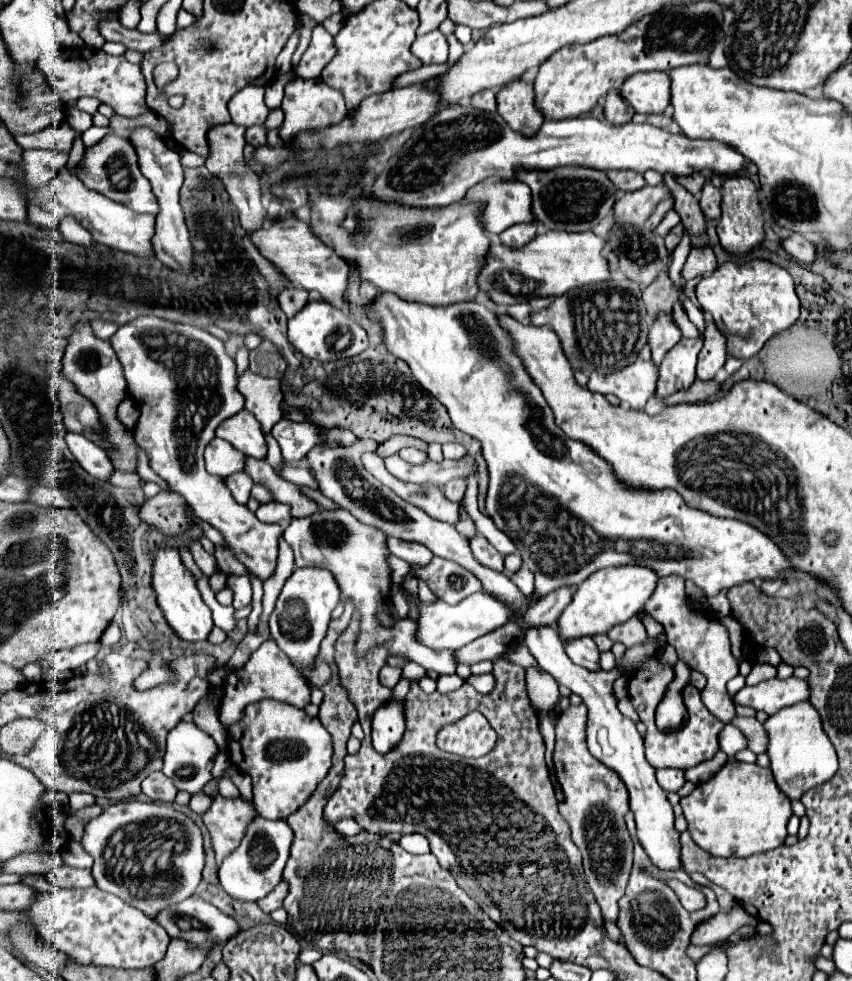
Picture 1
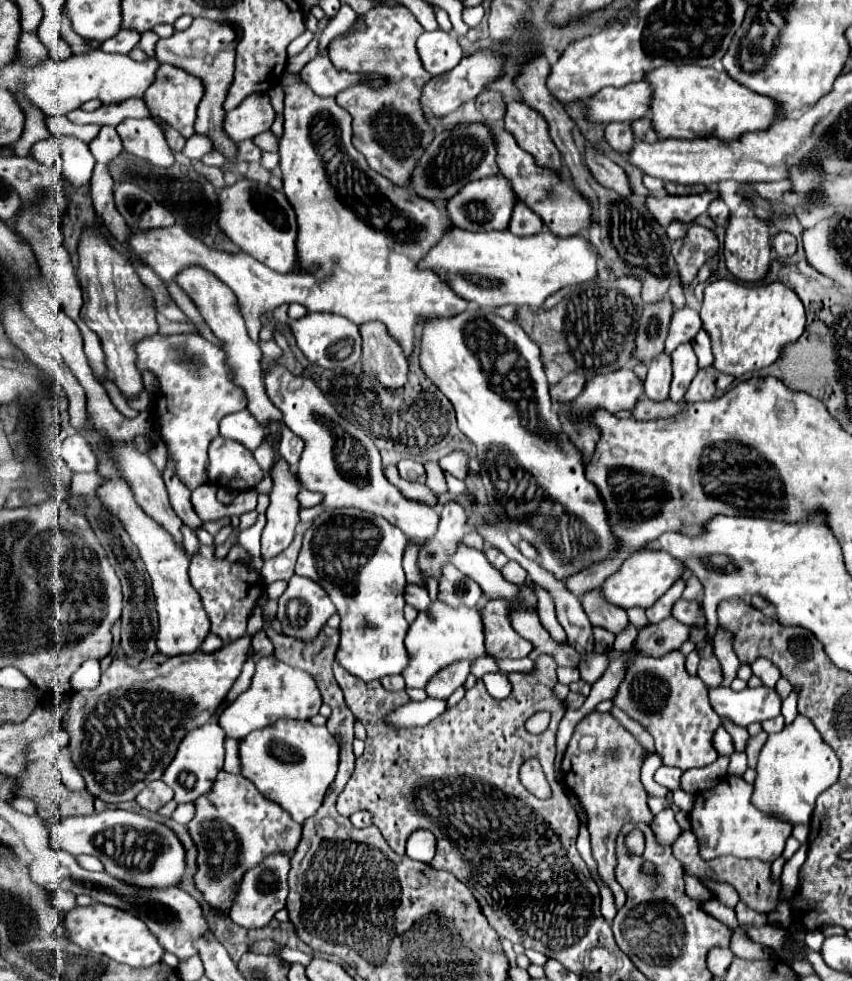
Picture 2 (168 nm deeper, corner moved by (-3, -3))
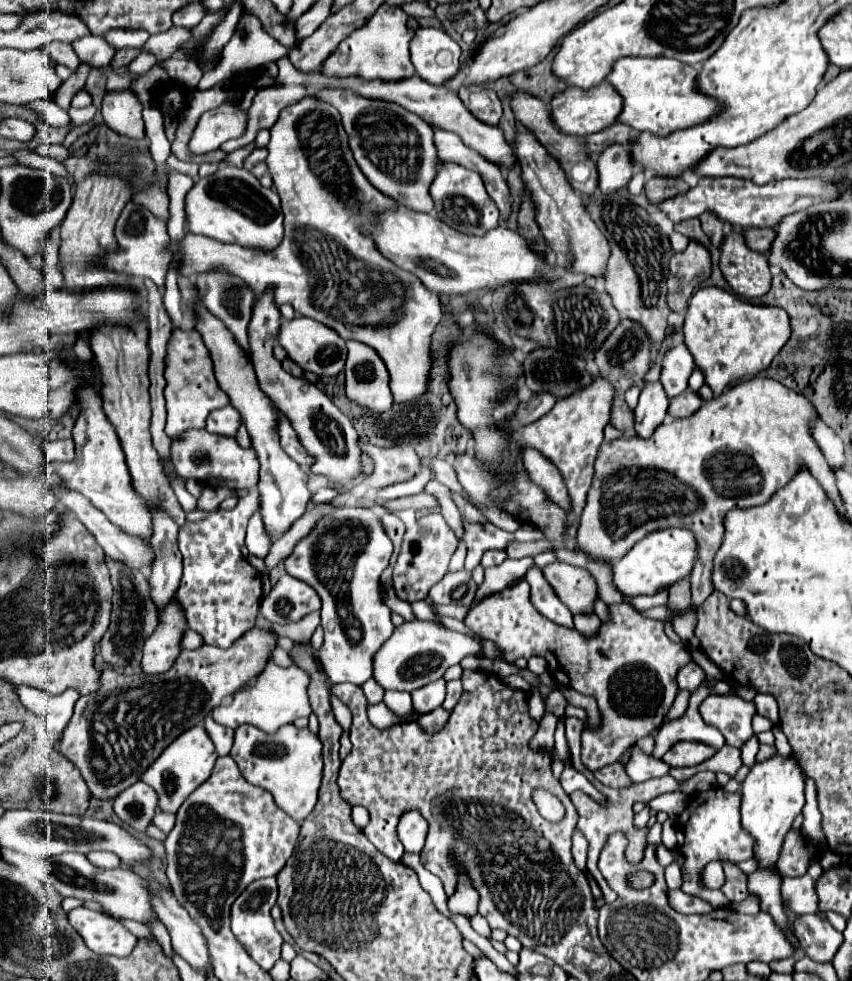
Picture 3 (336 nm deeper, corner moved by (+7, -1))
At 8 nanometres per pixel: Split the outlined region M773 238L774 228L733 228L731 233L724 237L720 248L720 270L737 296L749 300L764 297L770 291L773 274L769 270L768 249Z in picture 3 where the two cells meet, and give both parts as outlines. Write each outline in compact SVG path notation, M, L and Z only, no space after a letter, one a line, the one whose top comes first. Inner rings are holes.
M733 228L731 233L724 237L720 250L720 270L734 294L749 300L755 297L764 297L770 291L773 274L769 270L768 254L750 250L742 238L741 229Z
M745 228L742 230L742 238L753 252L768 254L770 242L774 238L774 228Z

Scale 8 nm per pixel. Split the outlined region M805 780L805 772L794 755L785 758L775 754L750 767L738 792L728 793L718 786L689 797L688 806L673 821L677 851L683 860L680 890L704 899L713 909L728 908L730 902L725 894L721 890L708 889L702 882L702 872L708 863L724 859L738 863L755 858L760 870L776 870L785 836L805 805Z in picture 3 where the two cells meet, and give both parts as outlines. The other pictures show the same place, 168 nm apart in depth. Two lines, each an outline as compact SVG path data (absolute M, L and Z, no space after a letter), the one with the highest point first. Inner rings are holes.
M775 754L770 759L761 763L755 762L750 767L744 784L739 790L740 821L745 832L754 839L753 858L757 860L757 868L760 870L778 868L777 863L785 836L805 805L805 780L805 772L794 755L785 758Z
M721 786L708 792L699 792L689 797L688 806L674 820L677 851L682 856L682 885L680 890L686 895L699 897L710 903L713 909L728 908L730 902L721 890L708 889L702 882L702 872L708 863L714 861L743 862L753 858L754 839L741 825L740 792L728 793Z

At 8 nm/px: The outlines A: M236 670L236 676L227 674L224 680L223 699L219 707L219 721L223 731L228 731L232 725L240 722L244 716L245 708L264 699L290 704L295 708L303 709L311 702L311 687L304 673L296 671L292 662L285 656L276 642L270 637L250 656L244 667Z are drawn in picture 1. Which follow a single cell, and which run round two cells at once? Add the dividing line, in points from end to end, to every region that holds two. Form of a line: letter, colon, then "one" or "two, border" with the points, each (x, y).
A: one

